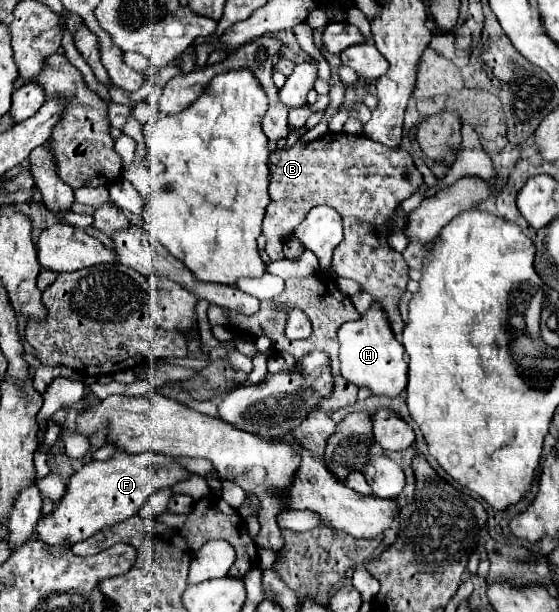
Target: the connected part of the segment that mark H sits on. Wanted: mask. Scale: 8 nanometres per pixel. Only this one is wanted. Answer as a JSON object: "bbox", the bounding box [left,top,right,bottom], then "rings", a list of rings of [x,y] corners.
{"bbox":[339,301,407,397],"rings":[[[379,301],[373,305],[353,323],[345,323],[339,329],[339,359],[341,359],[341,373],[347,381],[355,385],[367,385],[373,395],[389,395],[395,397],[405,391],[407,385],[407,357],[403,345],[395,339],[391,325],[387,321],[385,309]]]}

